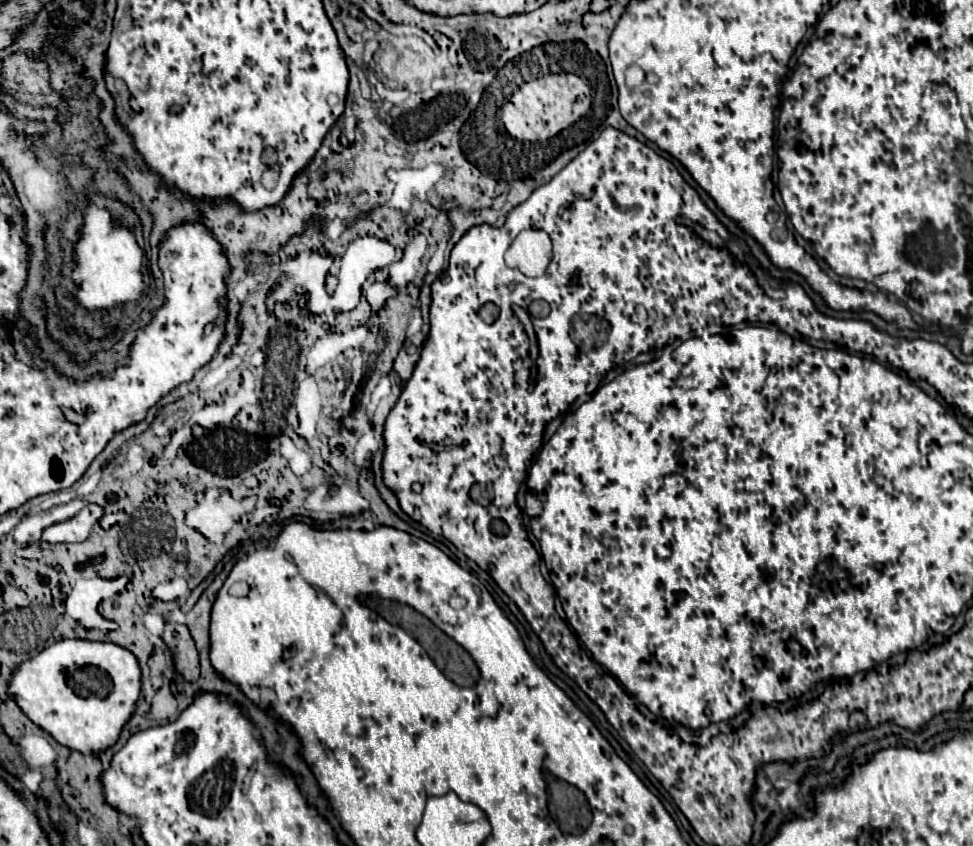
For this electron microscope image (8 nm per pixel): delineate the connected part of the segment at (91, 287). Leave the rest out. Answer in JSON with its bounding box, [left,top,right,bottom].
[74,208,144,308]

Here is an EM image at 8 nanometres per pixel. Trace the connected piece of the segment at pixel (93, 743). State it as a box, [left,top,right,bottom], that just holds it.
[6,640,140,754]

